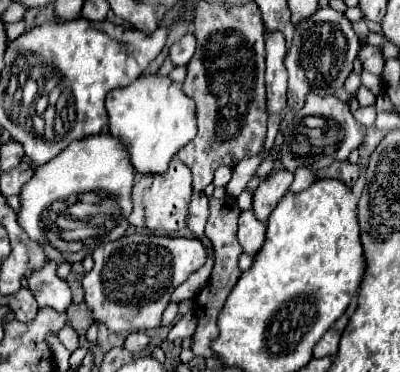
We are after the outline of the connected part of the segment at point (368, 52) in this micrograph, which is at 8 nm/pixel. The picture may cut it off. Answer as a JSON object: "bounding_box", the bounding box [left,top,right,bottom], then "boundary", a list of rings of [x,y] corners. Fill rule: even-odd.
{"bounding_box":[358,45,384,75],"boundary":[[[364,45],[358,55],[362,59],[364,71],[370,71],[374,75],[380,75],[382,73],[382,69],[384,69],[384,55],[382,55],[382,49],[380,47]]]}

